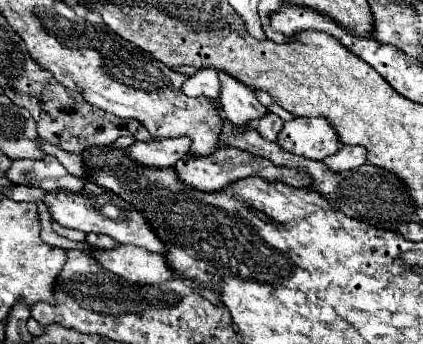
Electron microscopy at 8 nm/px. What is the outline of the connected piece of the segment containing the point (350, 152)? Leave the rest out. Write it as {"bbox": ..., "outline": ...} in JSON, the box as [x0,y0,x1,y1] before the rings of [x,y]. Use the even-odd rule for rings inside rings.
{"bbox":[324,145,366,173],"outline":[[[344,145],[342,149],[338,149],[336,155],[330,155],[324,159],[324,165],[330,167],[332,171],[338,171],[338,173],[358,169],[364,163],[366,163],[366,151],[358,145],[354,145],[354,147]]]}

